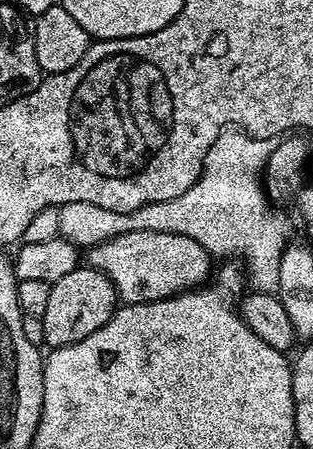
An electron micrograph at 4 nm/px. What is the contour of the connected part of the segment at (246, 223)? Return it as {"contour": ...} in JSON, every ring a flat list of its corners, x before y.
{"contour":[[226,130,213,145,213,149,209,151,209,159,205,162,201,177,183,194,179,194,179,198,148,204,134,212,103,210,103,206,95,206,91,202,62,204,59,211,56,207,44,208,34,214,31,222,27,222,27,230,23,237,24,243,47,242,54,239,59,233,60,239,70,240,77,245,78,249,88,250,94,244,103,244,106,240,115,238,119,234,127,234,131,230,159,230,163,234,187,234,187,238,195,238,199,246,208,250,210,257,242,256,246,266,249,267,247,280,253,283,252,287,259,292,273,292,279,282,281,252,287,243,285,220,277,213,280,211,266,199,264,191,253,192,253,176,249,173,263,169,268,156,265,150,265,140,254,140,252,136,240,130]]}

